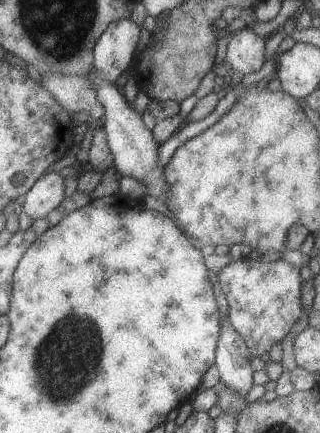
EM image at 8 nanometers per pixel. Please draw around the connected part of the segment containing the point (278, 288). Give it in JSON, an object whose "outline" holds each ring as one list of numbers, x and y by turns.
{"outline":[[249,257,231,260,218,271,218,282,228,301,228,318,253,356,266,357,273,344,288,335,303,315,303,277,299,268,283,258,272,262]]}

